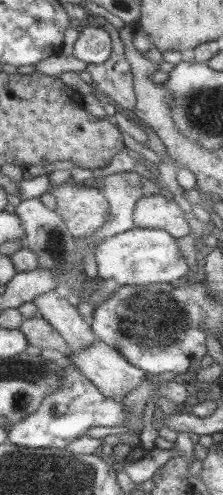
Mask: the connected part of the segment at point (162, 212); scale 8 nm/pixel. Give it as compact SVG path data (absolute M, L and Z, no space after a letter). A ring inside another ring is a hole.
M167 194L146 195L136 205L135 223L140 228L162 228L182 238L192 232L184 212Z

